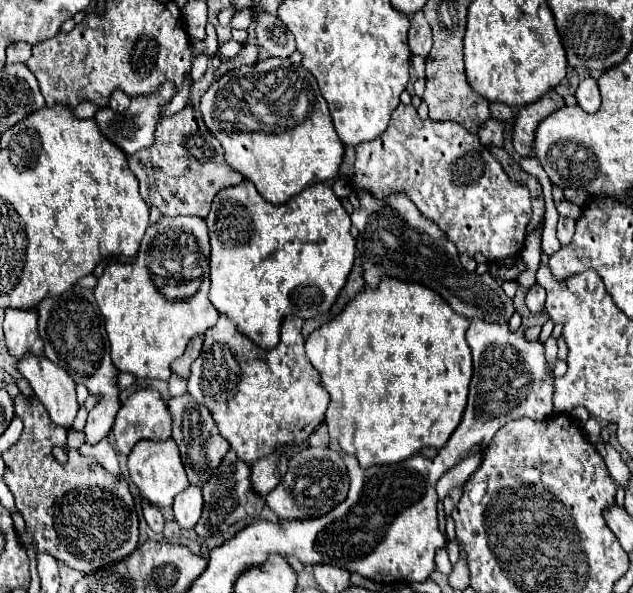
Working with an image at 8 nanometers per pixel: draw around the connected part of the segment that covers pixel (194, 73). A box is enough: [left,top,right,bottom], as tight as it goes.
[190,54,208,82]

